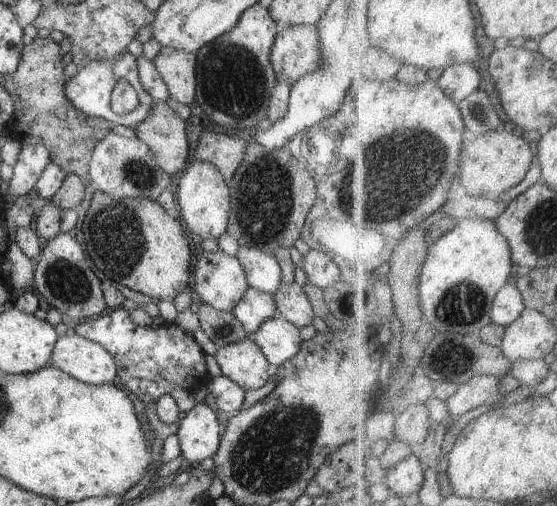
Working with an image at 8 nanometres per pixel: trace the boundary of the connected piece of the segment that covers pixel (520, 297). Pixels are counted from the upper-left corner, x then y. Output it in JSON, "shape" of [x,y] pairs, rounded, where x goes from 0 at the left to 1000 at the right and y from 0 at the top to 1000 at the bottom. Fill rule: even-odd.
{"shape":[[[912,561],[896,577],[883,628],[889,640],[917,644],[944,617],[946,593],[939,575],[925,561]]]}

